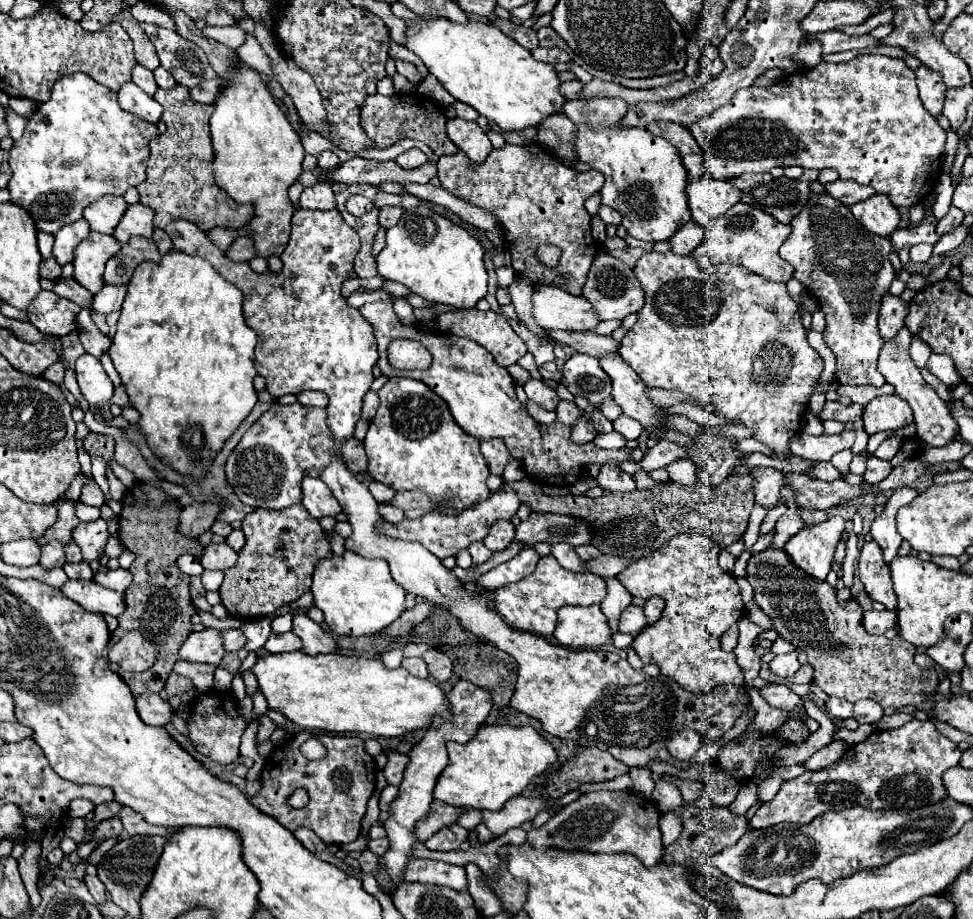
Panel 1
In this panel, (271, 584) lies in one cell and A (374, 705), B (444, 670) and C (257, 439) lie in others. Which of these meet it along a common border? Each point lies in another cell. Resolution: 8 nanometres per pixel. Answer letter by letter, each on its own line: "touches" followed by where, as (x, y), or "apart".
A: apart
B: apart
C: touches (277, 509)

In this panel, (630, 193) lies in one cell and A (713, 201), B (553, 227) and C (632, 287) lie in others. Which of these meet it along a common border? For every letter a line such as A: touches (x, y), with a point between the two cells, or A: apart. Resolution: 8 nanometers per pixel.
A: touches (687, 200)
B: touches (603, 177)
C: apart

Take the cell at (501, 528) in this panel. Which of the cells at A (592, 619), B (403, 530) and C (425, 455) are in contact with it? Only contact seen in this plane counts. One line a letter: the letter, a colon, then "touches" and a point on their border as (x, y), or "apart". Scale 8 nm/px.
A: apart
B: touches (492, 523)
C: apart

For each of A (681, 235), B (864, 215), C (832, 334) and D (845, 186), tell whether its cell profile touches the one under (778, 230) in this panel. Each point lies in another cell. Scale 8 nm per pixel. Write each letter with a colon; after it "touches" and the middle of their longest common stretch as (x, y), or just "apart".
A: touches (700, 242)
B: apart
C: touches (781, 255)
D: apart

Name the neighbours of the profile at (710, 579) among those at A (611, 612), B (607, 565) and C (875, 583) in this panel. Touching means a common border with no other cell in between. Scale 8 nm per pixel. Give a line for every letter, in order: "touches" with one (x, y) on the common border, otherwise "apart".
A: touches (624, 586)
B: touches (626, 567)
C: apart

